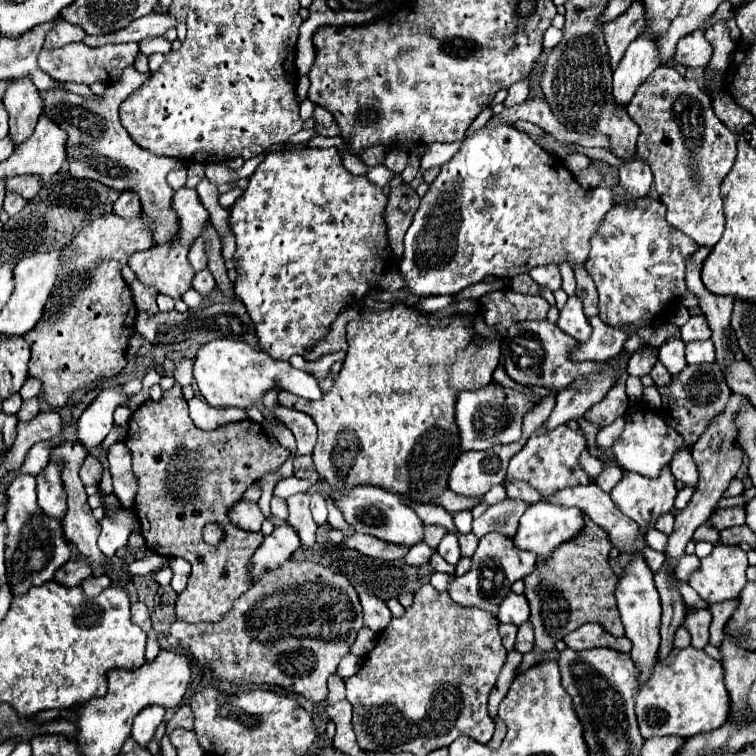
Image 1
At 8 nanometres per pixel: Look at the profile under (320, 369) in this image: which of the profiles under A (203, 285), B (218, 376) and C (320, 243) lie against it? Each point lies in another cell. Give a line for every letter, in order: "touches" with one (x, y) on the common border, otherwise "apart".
A: apart
B: touches (304, 370)
C: touches (294, 355)

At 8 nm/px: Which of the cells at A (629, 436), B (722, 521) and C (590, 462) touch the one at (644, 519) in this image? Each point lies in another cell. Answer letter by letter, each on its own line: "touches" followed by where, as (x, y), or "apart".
A: touches (647, 476)
B: apart
C: apart

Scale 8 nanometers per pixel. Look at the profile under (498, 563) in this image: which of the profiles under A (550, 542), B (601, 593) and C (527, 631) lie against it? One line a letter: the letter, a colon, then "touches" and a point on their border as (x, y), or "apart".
A: touches (523, 549)
B: touches (533, 569)
C: apart

